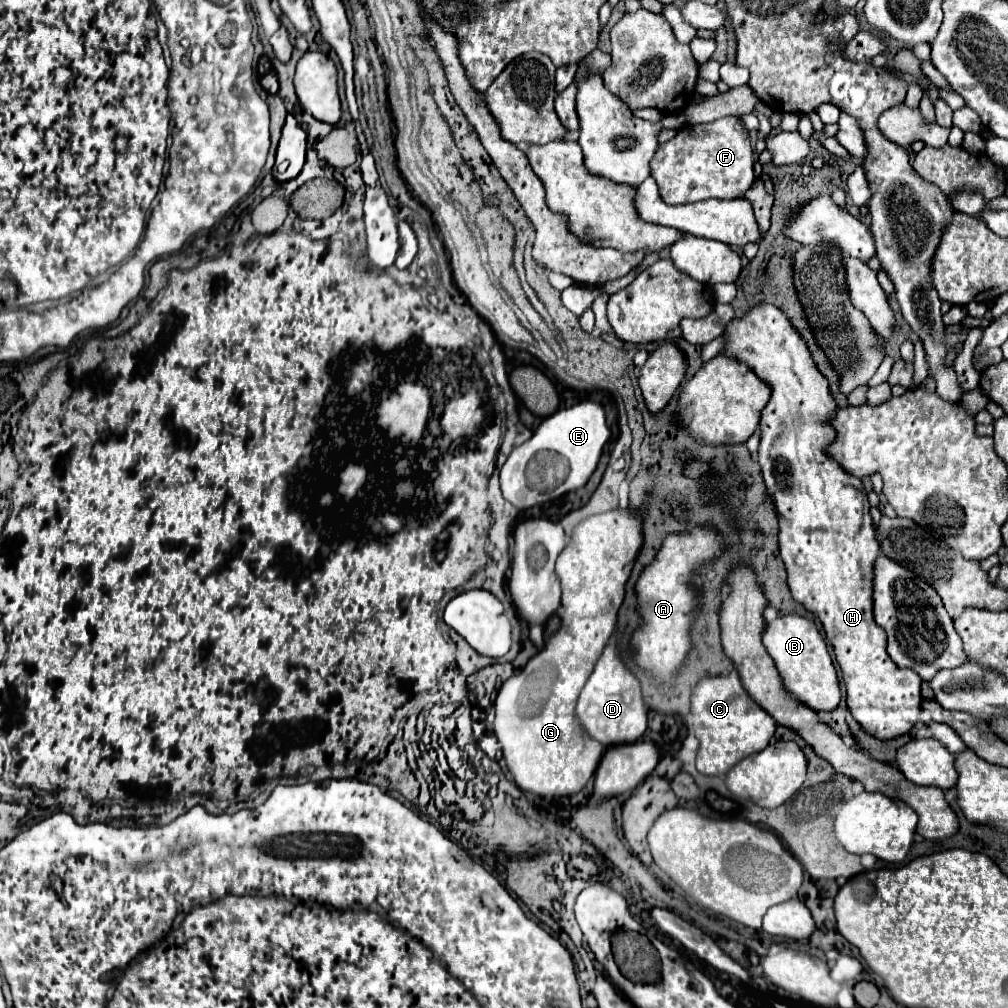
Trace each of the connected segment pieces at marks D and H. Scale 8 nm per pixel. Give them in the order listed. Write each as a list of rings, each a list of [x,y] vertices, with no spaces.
[[[615,636],[603,648],[593,668],[593,674],[589,676],[587,684],[581,690],[581,696],[577,702],[577,716],[585,726],[585,730],[589,732],[589,736],[599,740],[605,748],[615,744],[637,742],[647,728],[647,708],[643,702],[641,684],[637,676],[621,660],[619,644]]]
[[[755,306],[751,312],[747,312],[743,318],[739,320],[733,320],[733,324],[729,324],[729,328],[725,328],[725,336],[727,336],[727,346],[725,346],[725,352],[723,354],[729,354],[741,362],[745,362],[753,372],[757,372],[757,376],[765,382],[769,382],[771,386],[771,400],[769,404],[765,406],[763,414],[761,414],[761,446],[759,446],[759,464],[761,464],[761,474],[763,474],[763,480],[765,480],[765,486],[767,486],[767,492],[769,496],[773,498],[773,504],[775,504],[775,512],[777,512],[777,518],[779,518],[779,554],[781,554],[781,560],[787,568],[787,582],[789,582],[789,588],[791,588],[791,594],[797,602],[801,602],[809,612],[813,612],[821,624],[823,624],[823,630],[825,630],[825,636],[827,640],[831,642],[833,646],[833,652],[835,652],[835,660],[837,664],[841,666],[841,674],[843,674],[843,682],[845,682],[845,688],[847,688],[847,706],[853,714],[853,718],[859,722],[859,726],[873,738],[877,740],[891,740],[891,738],[899,738],[903,734],[907,734],[915,722],[919,720],[919,712],[921,712],[921,678],[917,676],[917,672],[913,670],[901,670],[897,664],[893,664],[893,660],[889,658],[889,654],[885,652],[885,630],[883,628],[877,628],[877,624],[873,624],[873,562],[879,554],[879,542],[875,535],[875,528],[870,511],[870,504],[867,498],[866,491],[861,488],[864,487],[861,480],[857,480],[855,476],[849,476],[847,472],[843,472],[843,468],[835,462],[835,460],[829,460],[829,456],[825,456],[823,448],[835,440],[835,430],[833,426],[829,424],[829,418],[833,418],[835,414],[835,400],[829,392],[829,382],[827,378],[817,370],[807,346],[805,346],[805,340],[797,334],[797,330],[793,328],[793,324],[789,324],[787,316],[775,308],[775,306]]]

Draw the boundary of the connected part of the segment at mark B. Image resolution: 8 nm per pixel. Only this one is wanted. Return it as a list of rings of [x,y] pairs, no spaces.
[[[787,614],[777,620],[773,620],[765,632],[763,632],[763,644],[773,658],[785,688],[793,692],[803,704],[813,708],[815,712],[829,712],[835,710],[839,704],[839,680],[837,672],[833,666],[833,660],[827,652],[827,646],[813,624],[813,620],[797,616],[797,614]]]

